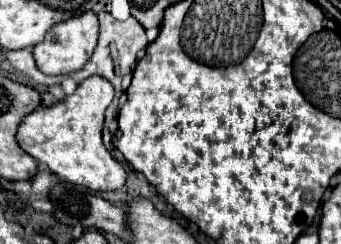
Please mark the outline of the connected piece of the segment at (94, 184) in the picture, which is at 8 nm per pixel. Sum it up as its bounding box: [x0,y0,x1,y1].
[18,77,128,191]

